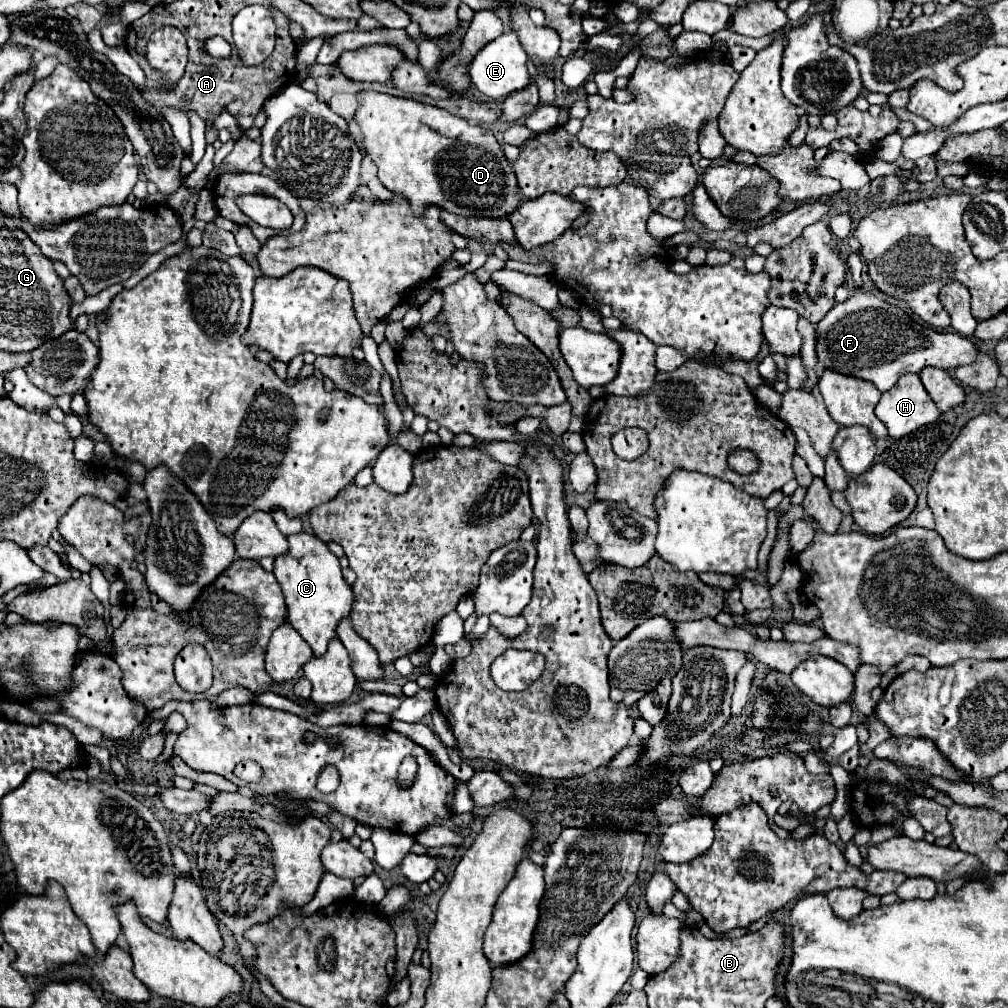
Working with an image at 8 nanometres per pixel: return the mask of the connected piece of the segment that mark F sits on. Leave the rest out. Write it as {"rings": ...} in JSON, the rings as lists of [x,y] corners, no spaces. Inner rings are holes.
{"rings":[[[860,288],[860,292],[852,294],[846,302],[836,304],[822,318],[822,322],[818,322],[816,340],[818,340],[816,354],[818,354],[818,360],[824,368],[874,382],[874,386],[880,392],[890,390],[902,374],[920,372],[924,366],[936,366],[936,368],[944,368],[944,370],[966,366],[966,364],[974,362],[980,354],[980,348],[974,344],[974,340],[958,336],[956,332],[940,332],[940,330],[932,330],[928,326],[922,326],[922,324],[914,322],[902,308],[886,302],[874,290],[866,290],[866,288]]]}

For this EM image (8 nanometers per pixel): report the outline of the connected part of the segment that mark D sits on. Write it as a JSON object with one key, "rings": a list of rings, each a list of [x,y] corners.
{"rings":[[[374,90],[358,92],[358,110],[354,122],[362,132],[362,146],[366,154],[378,166],[380,182],[392,190],[400,192],[412,204],[416,216],[422,214],[424,206],[434,204],[446,208],[458,216],[508,216],[520,204],[516,176],[510,162],[504,158],[504,152],[494,138],[494,134],[482,126],[472,126],[466,120],[452,116],[448,110],[430,106],[412,98],[390,96]]]}

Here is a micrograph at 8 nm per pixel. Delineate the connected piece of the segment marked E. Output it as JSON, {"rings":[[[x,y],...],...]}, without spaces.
{"rings":[[[514,32],[500,34],[494,42],[486,44],[470,62],[470,78],[476,84],[476,88],[486,94],[488,98],[506,98],[514,90],[520,90],[530,84],[530,74],[526,70],[526,52],[518,42],[518,36]]]}

